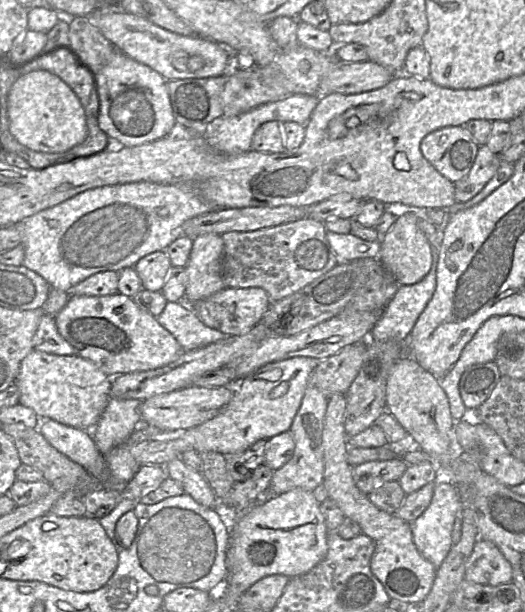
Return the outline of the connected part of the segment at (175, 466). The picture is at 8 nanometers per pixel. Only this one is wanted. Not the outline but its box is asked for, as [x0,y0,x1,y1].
[165,458,216,507]

